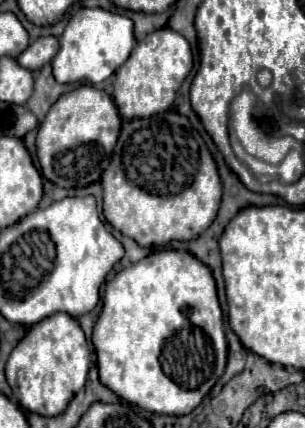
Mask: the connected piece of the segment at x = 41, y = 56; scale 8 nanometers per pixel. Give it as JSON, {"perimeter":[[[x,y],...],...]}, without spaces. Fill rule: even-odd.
{"perimeter":[[[42,36],[42,38],[34,40],[16,60],[26,70],[34,72],[34,70],[40,70],[40,66],[48,64],[56,56],[58,50],[60,50],[58,38],[54,38],[54,36]]]}

